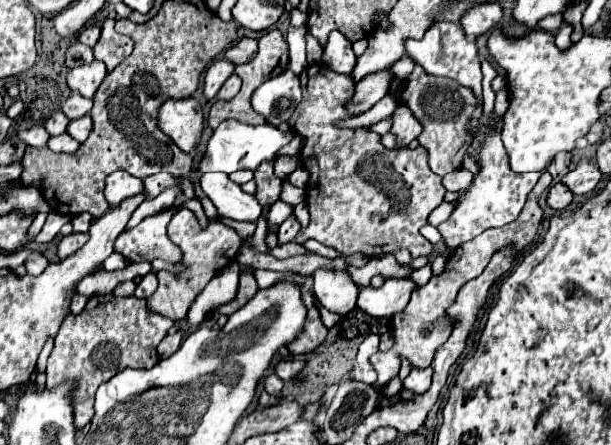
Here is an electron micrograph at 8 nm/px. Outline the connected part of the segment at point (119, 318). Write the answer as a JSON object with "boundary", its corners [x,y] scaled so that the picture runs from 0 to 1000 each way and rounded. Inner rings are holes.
{"boundary":[[[151,667],[131,708],[111,708],[98,753],[88,762],[88,784],[79,802],[75,870],[88,874],[118,856],[118,915],[121,955],[134,964],[151,942],[154,883],[164,861],[187,847],[206,825],[245,829],[262,811],[259,771],[285,730],[282,717],[265,712],[242,694],[239,672],[226,667]]]}

